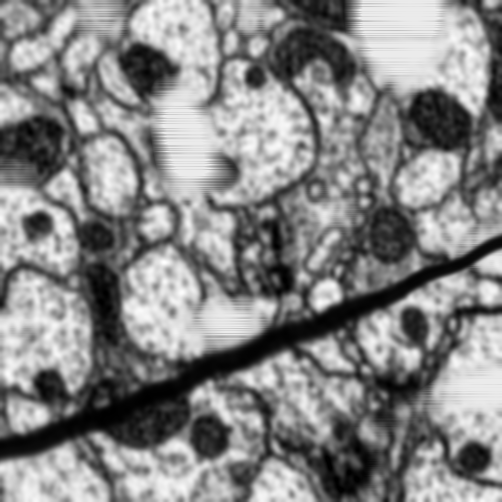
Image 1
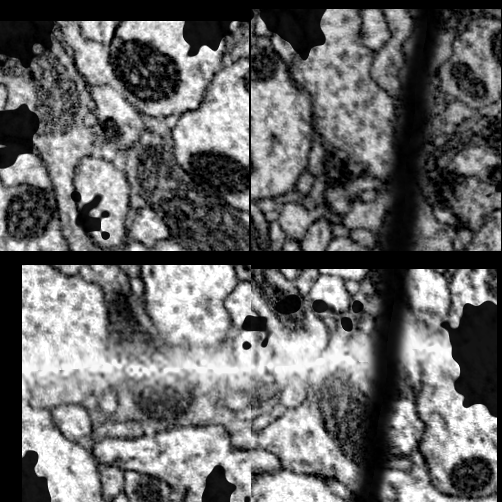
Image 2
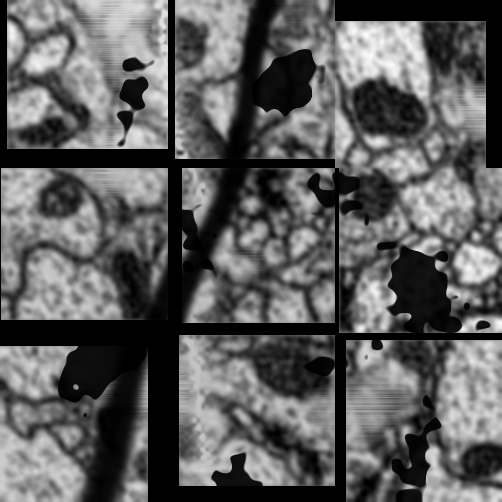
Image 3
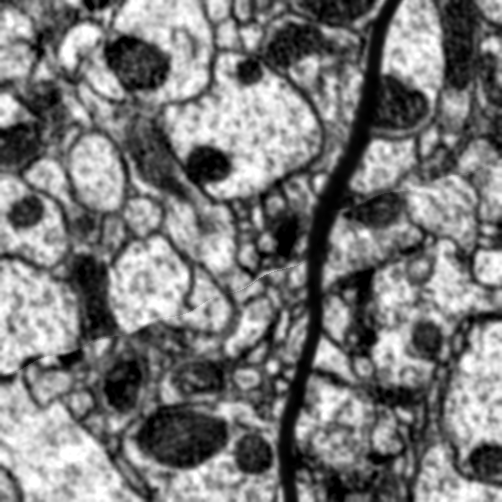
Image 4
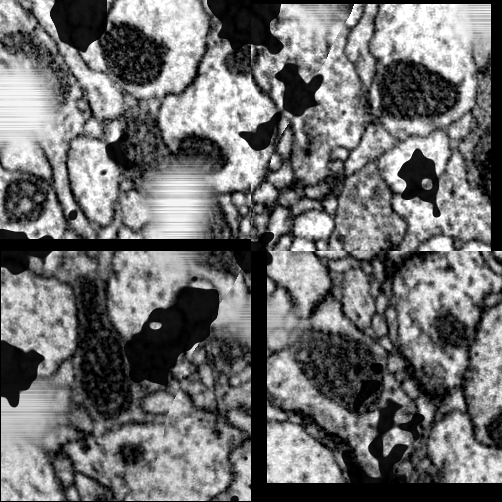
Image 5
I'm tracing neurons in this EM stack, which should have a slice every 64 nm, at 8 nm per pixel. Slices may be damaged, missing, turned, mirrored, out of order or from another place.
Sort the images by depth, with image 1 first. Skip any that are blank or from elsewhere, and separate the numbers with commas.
1, 4, 3, 5, 2

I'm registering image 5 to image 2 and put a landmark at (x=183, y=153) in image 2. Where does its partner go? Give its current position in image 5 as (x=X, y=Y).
(x=166, y=134)

